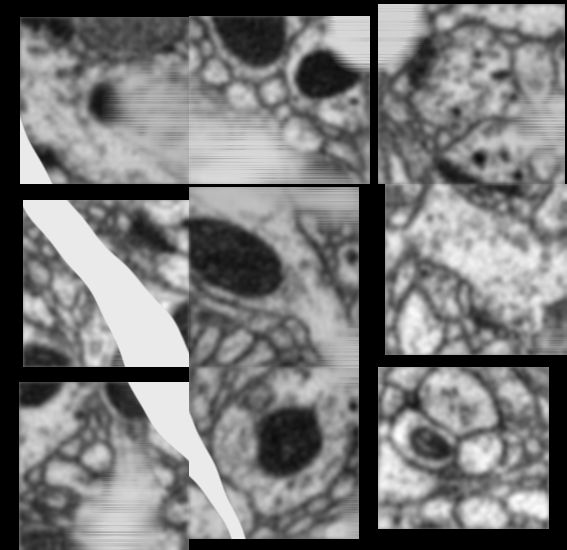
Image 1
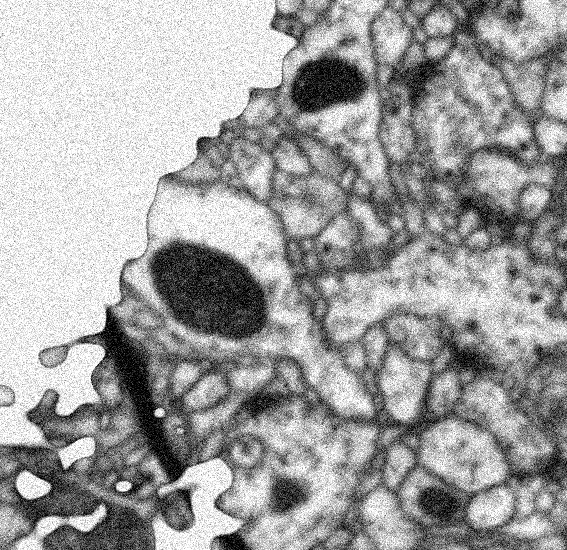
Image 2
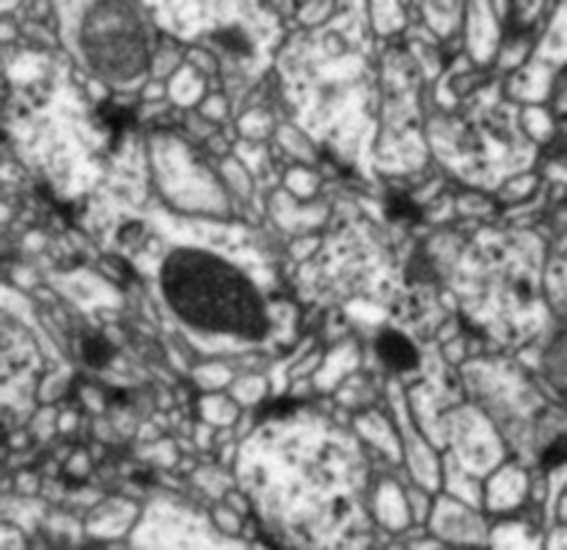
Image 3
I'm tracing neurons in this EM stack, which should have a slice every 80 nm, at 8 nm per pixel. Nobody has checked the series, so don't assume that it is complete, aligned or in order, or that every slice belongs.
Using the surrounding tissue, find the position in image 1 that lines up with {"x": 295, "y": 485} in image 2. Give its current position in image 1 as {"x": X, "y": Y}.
{"x": 298, "y": 437}

